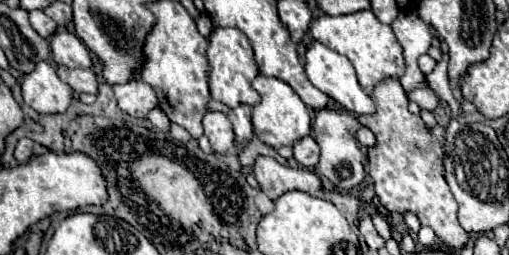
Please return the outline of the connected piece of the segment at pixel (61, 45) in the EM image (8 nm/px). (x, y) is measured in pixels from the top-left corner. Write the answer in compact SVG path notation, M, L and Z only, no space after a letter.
M70 31L54 33L50 37L50 47L58 65L66 65L70 69L88 69L92 65L86 45Z

